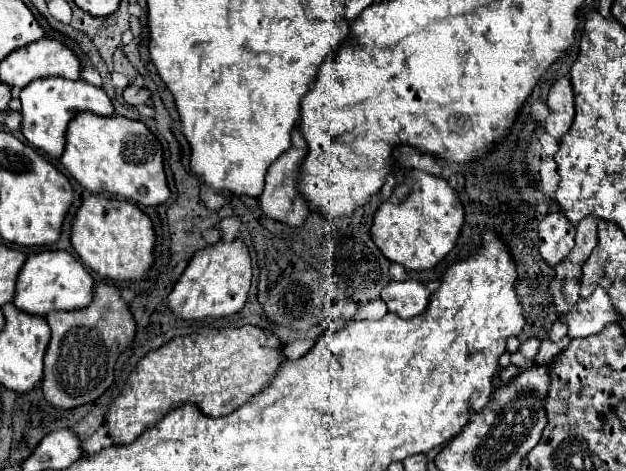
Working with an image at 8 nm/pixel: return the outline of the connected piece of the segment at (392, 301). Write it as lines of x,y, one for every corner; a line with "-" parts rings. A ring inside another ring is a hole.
417,280
389,282
381,292
381,300
387,304
389,312
395,312
401,318
421,314
429,304
429,296
429,290

